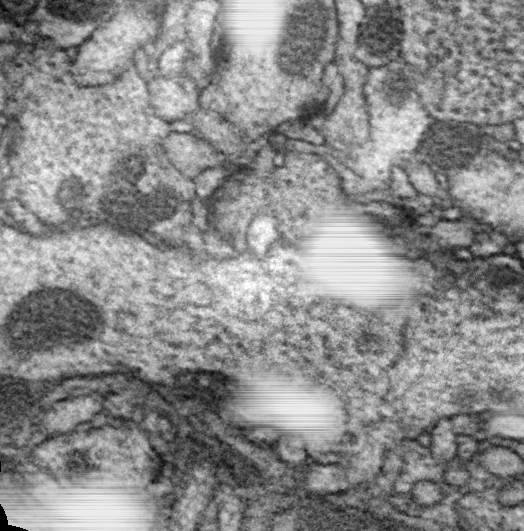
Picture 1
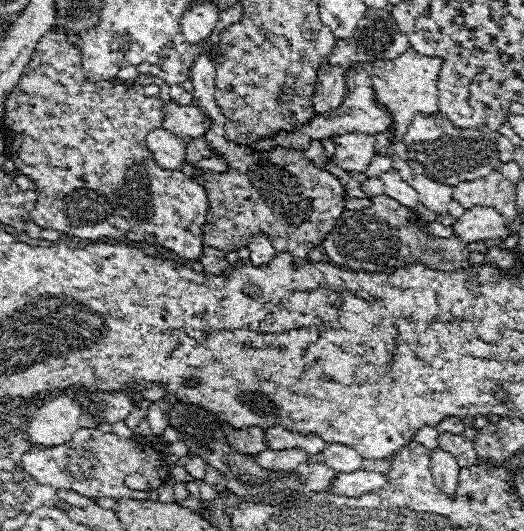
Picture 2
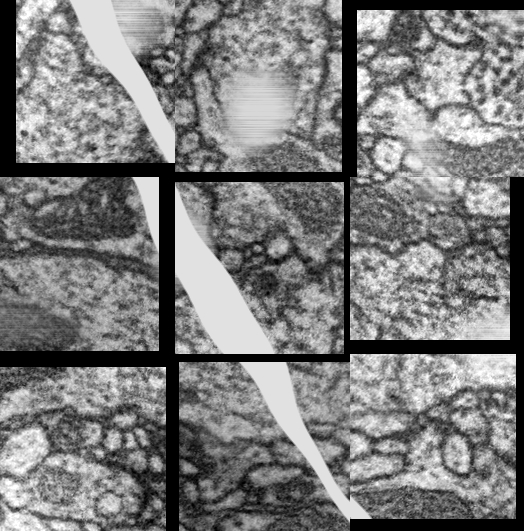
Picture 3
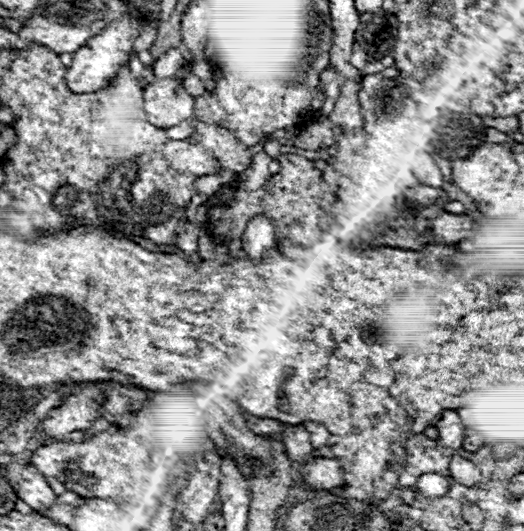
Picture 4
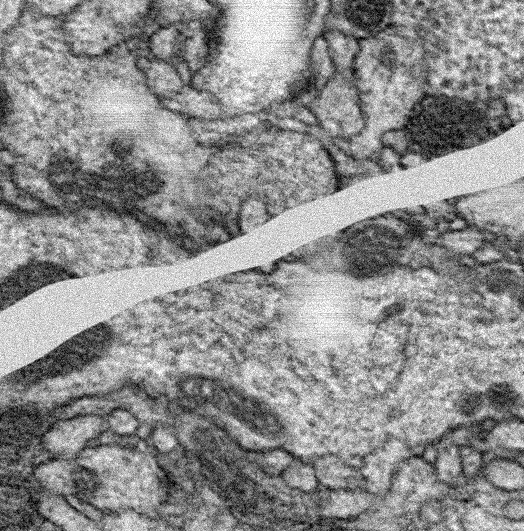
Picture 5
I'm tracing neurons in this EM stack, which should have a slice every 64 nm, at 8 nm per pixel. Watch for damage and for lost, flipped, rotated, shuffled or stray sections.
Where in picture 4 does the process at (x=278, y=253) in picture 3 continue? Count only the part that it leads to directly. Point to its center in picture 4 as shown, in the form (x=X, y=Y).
(x=259, y=234)

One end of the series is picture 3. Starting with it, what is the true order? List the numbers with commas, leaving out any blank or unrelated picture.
3, 2, 5, 1, 4

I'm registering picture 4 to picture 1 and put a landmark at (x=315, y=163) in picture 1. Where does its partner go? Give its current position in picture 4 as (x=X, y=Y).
(x=310, y=170)

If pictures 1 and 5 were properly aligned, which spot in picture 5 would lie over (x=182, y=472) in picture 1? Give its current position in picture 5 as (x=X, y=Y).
(x=191, y=494)

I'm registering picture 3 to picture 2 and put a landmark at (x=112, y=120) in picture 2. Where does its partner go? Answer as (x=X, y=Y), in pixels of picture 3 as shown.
(x=114, y=113)

